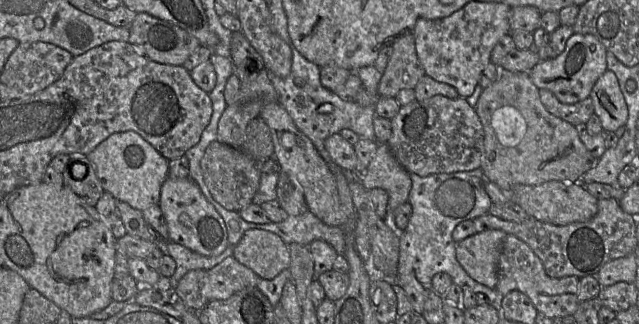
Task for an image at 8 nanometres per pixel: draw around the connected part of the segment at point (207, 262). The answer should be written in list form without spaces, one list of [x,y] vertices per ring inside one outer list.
[[[167,239],[163,240],[160,246],[176,263],[174,274],[166,278],[174,288],[187,272],[211,269],[225,258],[233,256],[233,246],[230,245],[220,255],[214,257],[203,256]]]

